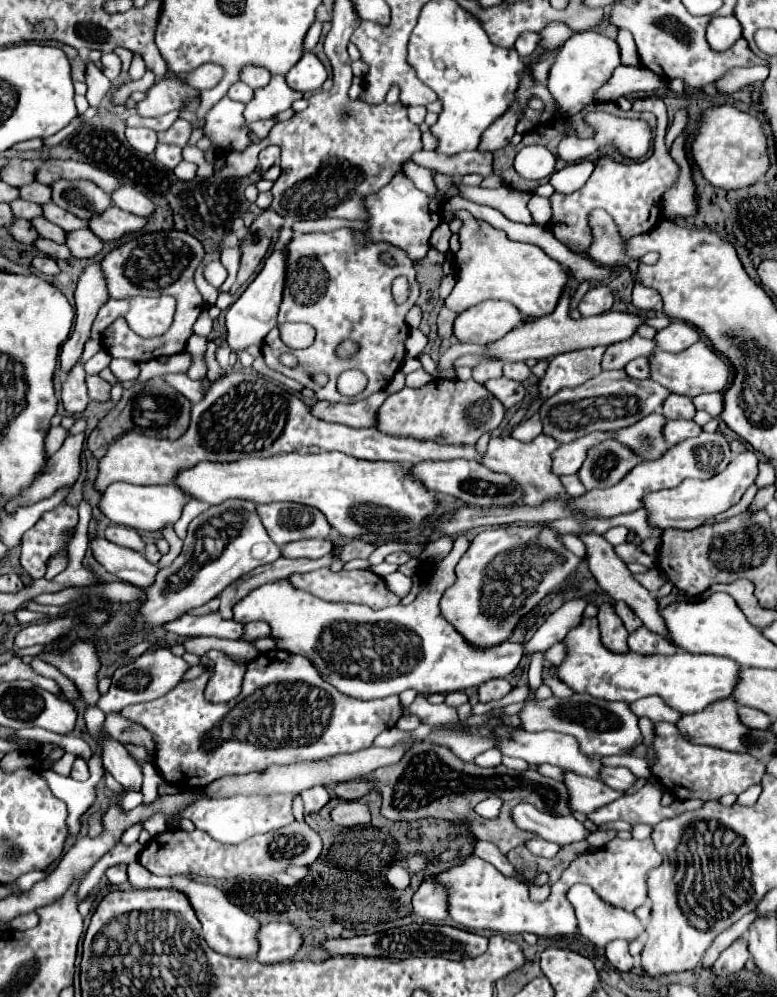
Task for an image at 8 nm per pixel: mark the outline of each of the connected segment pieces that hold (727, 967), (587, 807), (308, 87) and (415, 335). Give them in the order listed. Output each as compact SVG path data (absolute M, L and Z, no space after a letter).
M737 939L731 947L727 947L727 949L721 953L721 957L715 961L715 965L713 965L713 975L715 975L715 977L735 975L735 973L743 971L747 959L749 959L747 941Z
M565 771L565 785L569 789L569 803L573 811L583 811L583 813L593 813L603 805L613 803L615 799L623 797L623 791L615 791L607 787L601 781L593 781L589 777L581 777L577 773Z
M307 51L301 57L301 61L297 65L293 65L293 69L285 77L287 77L287 85L291 89L297 89L301 93L313 93L313 91L321 89L321 85L325 83L327 69L313 53Z
M411 329L405 342L406 357L416 358L423 352L428 343L427 336L419 329Z

